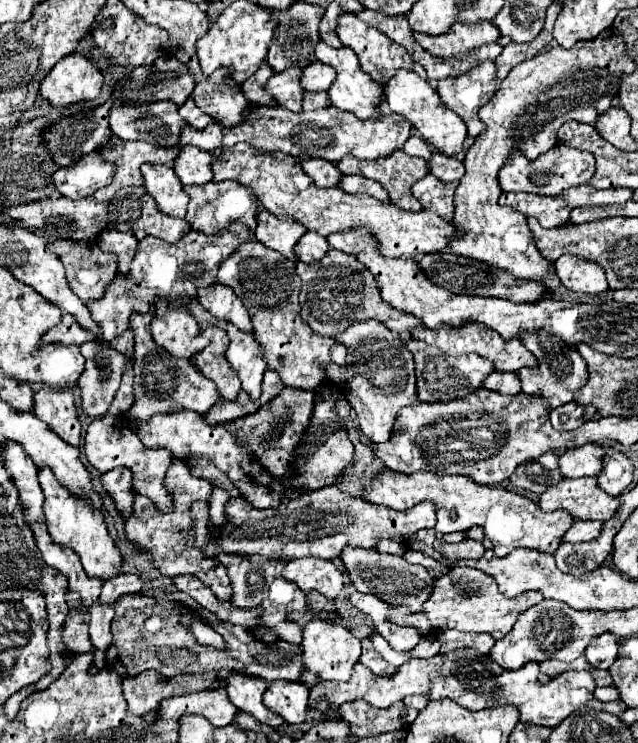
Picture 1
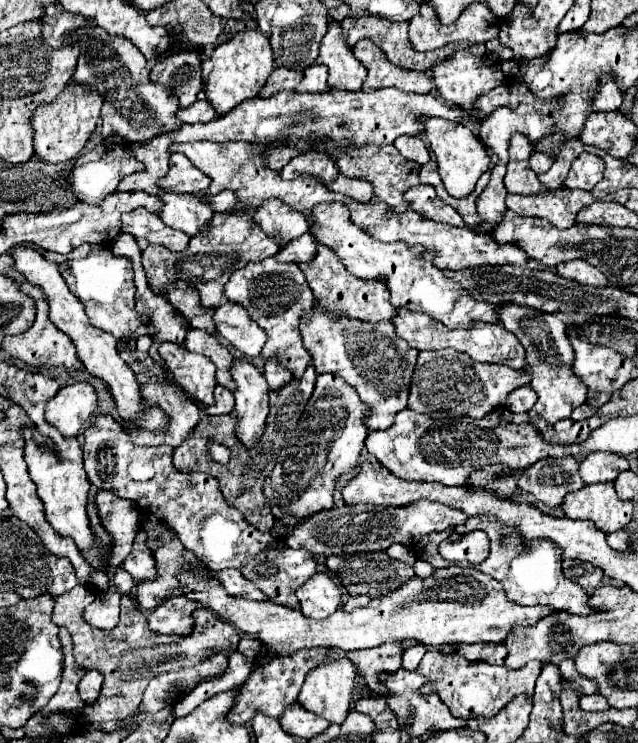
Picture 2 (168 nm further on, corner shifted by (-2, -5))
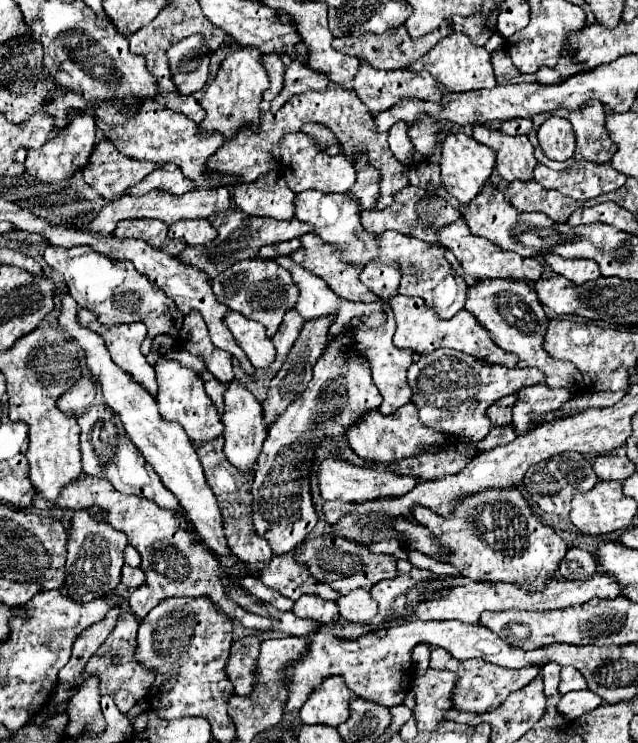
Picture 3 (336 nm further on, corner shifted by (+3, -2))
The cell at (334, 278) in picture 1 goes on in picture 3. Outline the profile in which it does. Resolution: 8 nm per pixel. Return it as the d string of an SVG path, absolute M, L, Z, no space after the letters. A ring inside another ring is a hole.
M307 233L301 237L301 249L289 255L303 269L309 269L313 275L321 277L337 295L349 301L361 303L383 303L379 301L361 281L361 267L351 267L335 257L331 245L323 243L317 235Z

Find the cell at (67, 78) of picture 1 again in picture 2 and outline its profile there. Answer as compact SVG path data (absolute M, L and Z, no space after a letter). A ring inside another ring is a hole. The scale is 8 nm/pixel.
M70 82L68 88L64 88L64 94L56 98L56 104L42 104L42 108L34 112L32 116L34 154L42 158L46 164L60 164L76 158L96 128L96 122L100 118L100 106L102 106L100 94Z

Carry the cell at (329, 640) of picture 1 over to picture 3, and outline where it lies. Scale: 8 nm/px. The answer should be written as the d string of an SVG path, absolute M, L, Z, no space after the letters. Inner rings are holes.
M327 677L301 707L301 721L337 727L349 717L349 701L351 691L347 689L343 677Z

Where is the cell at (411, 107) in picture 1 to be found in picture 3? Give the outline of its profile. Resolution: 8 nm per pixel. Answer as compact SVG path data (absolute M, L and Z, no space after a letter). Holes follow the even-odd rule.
M447 133L441 143L441 181L443 187L461 203L469 203L475 199L475 195L481 191L483 183L491 175L491 169L495 165L495 153L487 149L485 145L479 145L473 137L465 133Z

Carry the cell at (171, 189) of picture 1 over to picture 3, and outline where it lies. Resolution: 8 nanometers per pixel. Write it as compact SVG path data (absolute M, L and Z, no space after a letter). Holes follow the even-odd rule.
M193 219L193 221L175 221L169 225L171 237L183 237L187 245L205 245L215 239L217 231L209 219Z

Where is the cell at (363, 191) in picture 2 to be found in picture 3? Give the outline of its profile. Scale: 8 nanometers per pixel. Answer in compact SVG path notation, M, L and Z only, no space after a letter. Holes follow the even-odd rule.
M289 133L281 141L281 159L283 159L283 177L291 191L301 193L307 189L317 189L323 193L347 193L351 191L351 185L355 185L355 167L353 161L349 161L345 155L329 157L325 151L321 151L311 137L305 133Z

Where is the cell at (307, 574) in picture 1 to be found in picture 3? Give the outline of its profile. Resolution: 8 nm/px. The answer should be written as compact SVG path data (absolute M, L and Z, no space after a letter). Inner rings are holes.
M303 595L293 607L293 613L301 619L313 619L317 623L335 623L339 619L339 609L335 601L325 601L321 597Z

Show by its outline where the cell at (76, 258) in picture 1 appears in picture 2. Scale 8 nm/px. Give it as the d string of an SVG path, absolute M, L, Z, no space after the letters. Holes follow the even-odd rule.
M80 244L80 248L72 250L66 256L60 256L54 252L46 252L44 256L60 264L60 272L68 288L84 304L86 314L96 328L110 332L116 338L122 338L128 332L136 332L136 328L148 320L146 314L140 314L134 310L136 308L136 286L134 286L132 264L128 258L114 256L108 248L100 244Z

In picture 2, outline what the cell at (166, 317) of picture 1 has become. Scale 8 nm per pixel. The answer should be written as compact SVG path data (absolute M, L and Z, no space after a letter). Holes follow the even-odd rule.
M164 342L158 348L160 358L164 360L164 368L170 372L174 382L196 402L204 406L214 404L214 364L200 354L188 352L184 346Z

